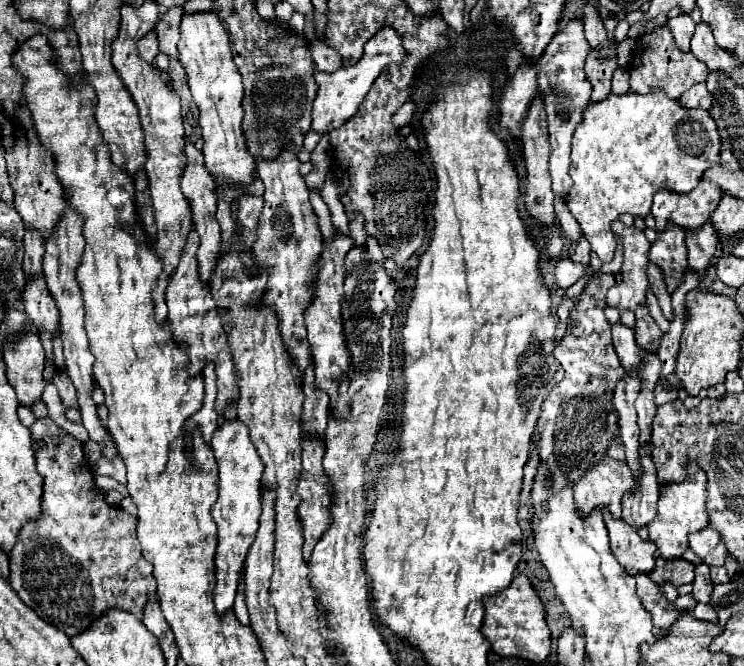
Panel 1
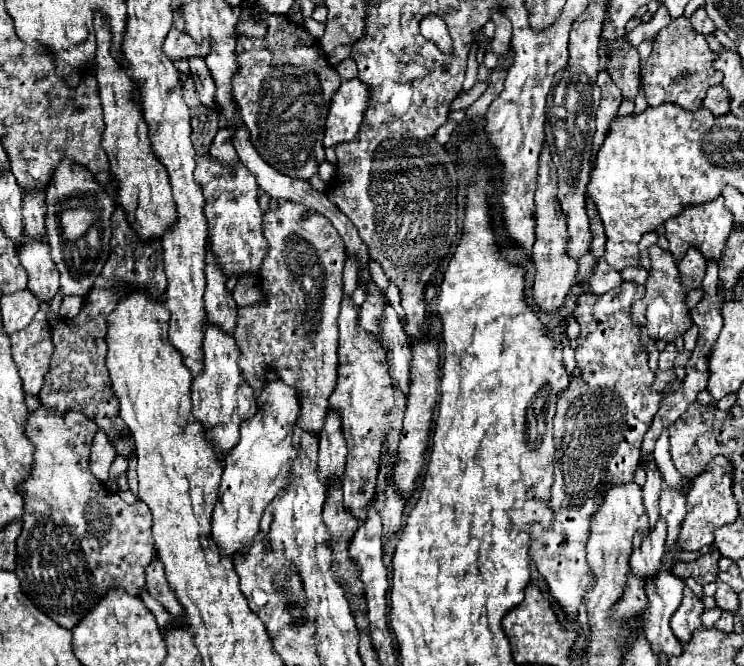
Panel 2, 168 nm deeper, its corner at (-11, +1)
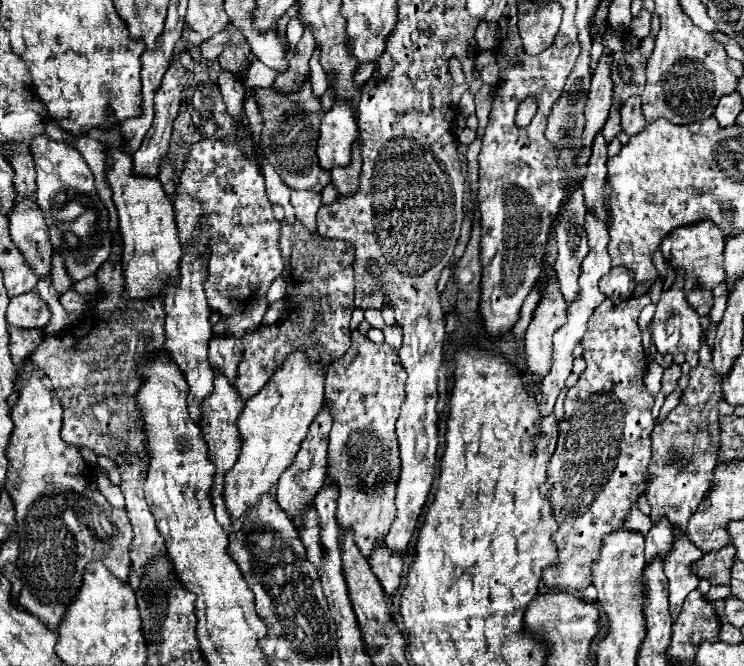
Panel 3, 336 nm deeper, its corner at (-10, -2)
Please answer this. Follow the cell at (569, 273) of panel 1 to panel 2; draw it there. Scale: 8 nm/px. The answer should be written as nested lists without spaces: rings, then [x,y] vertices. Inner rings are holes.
[[[600,259],[598,265],[596,265],[594,275],[590,277],[588,289],[590,289],[592,293],[596,293],[596,295],[602,295],[602,293],[608,293],[608,291],[612,291],[616,285],[622,285],[622,283],[624,283],[624,279],[622,279],[620,271],[612,269],[604,259]]]

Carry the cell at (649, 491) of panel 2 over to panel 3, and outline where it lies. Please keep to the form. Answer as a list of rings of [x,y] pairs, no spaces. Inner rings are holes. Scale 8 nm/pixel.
[[[661,516],[645,538],[645,558],[651,560],[651,556],[661,556],[667,552],[667,542],[671,540],[671,524],[667,524],[667,518]]]

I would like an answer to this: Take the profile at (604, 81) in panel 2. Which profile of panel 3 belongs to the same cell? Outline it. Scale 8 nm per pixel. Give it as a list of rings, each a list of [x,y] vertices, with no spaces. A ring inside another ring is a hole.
[[[599,132],[591,146],[591,158],[587,162],[587,176],[583,178],[583,192],[585,192],[585,206],[587,210],[601,222],[607,220],[605,202],[605,184],[607,184],[607,140]]]

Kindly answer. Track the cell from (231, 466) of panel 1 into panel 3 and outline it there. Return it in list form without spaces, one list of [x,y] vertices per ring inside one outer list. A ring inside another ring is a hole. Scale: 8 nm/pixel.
[[[295,352],[289,356],[289,360],[285,360],[279,372],[245,402],[245,408],[239,416],[241,454],[235,466],[225,474],[223,488],[223,502],[231,520],[237,520],[241,514],[253,508],[263,494],[269,494],[277,486],[279,476],[291,466],[309,424],[323,406],[323,388],[323,366],[309,364],[303,352]]]

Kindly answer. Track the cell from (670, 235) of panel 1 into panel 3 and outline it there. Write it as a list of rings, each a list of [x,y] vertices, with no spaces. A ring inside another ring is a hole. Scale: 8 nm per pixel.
[[[693,288],[691,294],[687,294],[687,302],[699,316],[707,316],[713,306],[713,294],[703,288]]]

